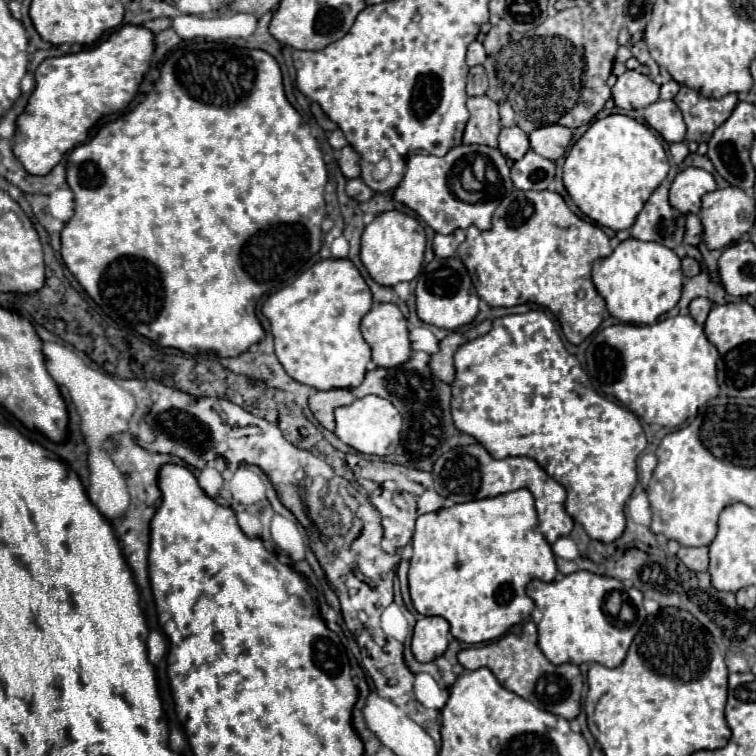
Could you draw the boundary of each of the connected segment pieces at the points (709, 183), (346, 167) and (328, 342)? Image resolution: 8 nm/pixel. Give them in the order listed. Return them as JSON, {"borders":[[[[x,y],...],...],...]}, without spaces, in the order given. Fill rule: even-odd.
{"borders":[[[[686,167],[676,175],[670,187],[670,205],[682,213],[698,213],[702,197],[716,189],[714,177],[698,167]]],[[[346,145],[346,147],[340,149],[338,155],[340,155],[338,165],[340,165],[344,177],[348,177],[348,179],[360,177],[360,157],[358,157],[358,153],[350,145]]],[[[324,259],[294,283],[270,295],[262,313],[272,325],[276,357],[286,373],[314,389],[352,389],[364,381],[370,347],[360,333],[362,317],[372,309],[372,291],[350,259]]]]}

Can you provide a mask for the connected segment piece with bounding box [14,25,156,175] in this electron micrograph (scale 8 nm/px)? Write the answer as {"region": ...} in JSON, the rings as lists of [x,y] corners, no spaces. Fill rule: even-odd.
{"region":[[[122,25],[114,31],[106,41],[84,49],[74,55],[62,55],[44,59],[36,69],[36,89],[30,95],[26,111],[16,121],[16,135],[14,135],[14,155],[32,175],[46,175],[50,173],[64,157],[66,151],[74,149],[76,145],[84,143],[92,131],[92,127],[110,113],[118,113],[128,107],[128,103],[138,93],[138,87],[148,73],[150,59],[154,55],[154,33],[142,25]]]}

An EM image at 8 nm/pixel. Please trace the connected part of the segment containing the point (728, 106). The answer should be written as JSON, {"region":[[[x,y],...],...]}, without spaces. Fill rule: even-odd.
{"region":[[[680,87],[674,103],[678,103],[688,127],[686,141],[702,143],[710,141],[710,135],[726,121],[726,115],[734,109],[734,103],[738,103],[738,97],[728,93],[720,99],[708,99],[690,87]]]}

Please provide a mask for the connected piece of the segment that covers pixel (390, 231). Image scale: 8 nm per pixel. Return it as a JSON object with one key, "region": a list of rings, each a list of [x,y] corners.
{"region":[[[392,209],[380,213],[364,229],[360,259],[376,283],[394,287],[400,281],[412,281],[420,273],[424,261],[424,249],[426,249],[426,233],[422,225],[404,211]]]}

